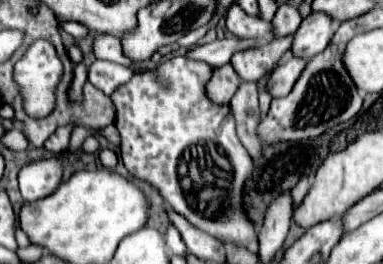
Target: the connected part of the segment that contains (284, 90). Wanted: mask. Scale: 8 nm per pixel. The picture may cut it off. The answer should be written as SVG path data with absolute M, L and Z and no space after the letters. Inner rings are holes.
M292 56L290 60L278 64L278 68L272 72L272 78L268 82L268 92L274 98L286 96L294 88L298 74L302 74L302 68L306 68L306 64L308 58L298 58L298 56Z

